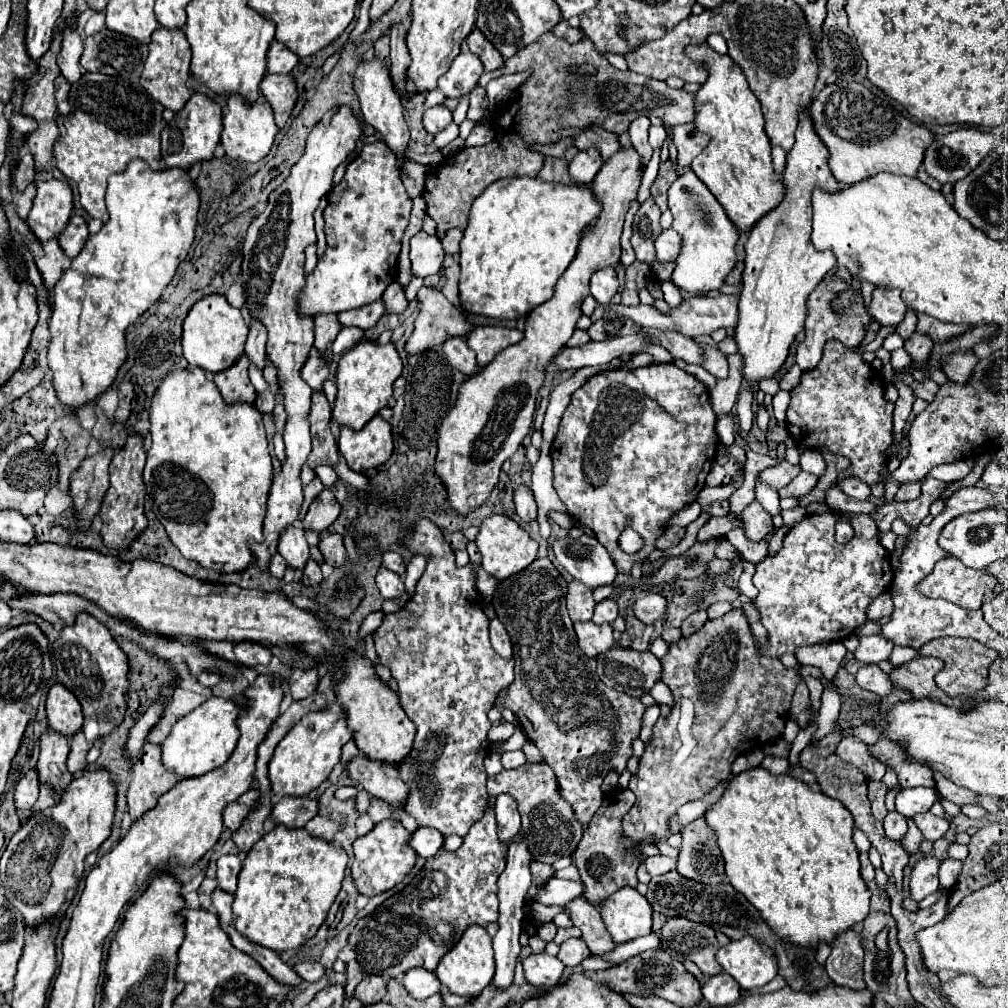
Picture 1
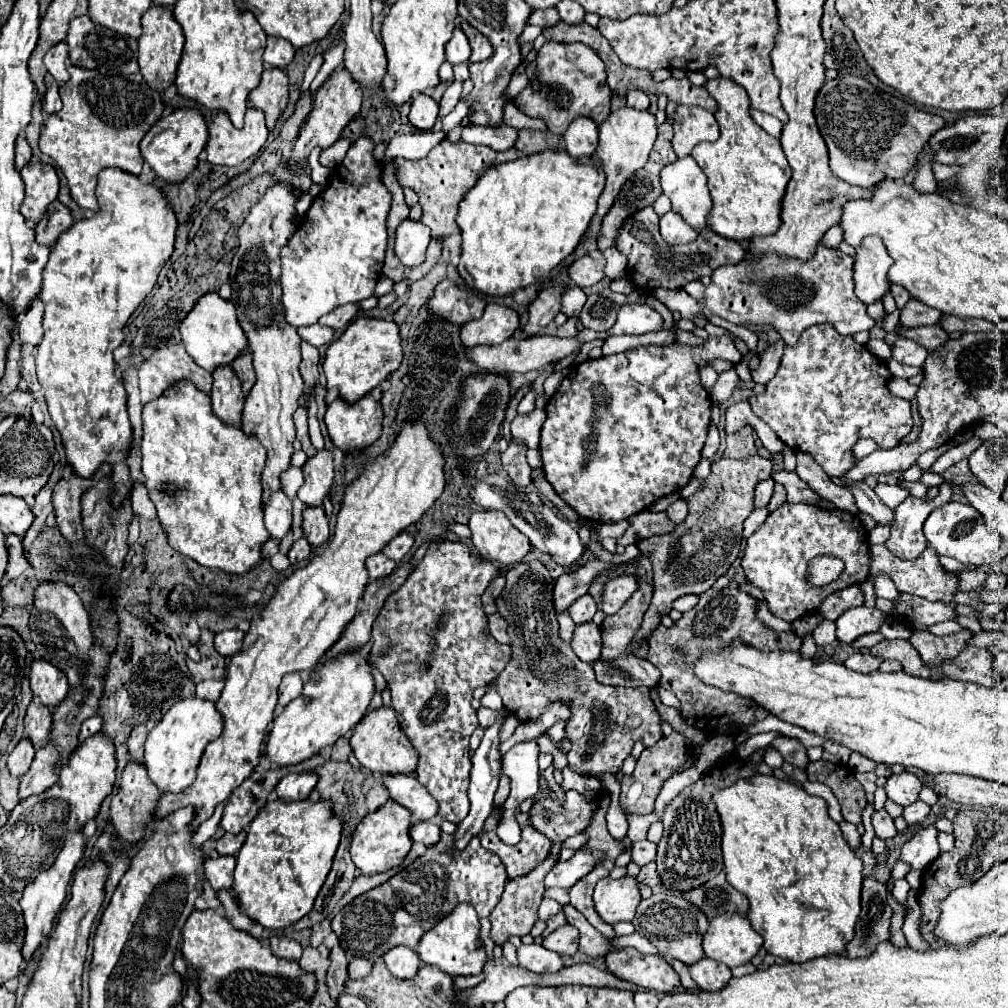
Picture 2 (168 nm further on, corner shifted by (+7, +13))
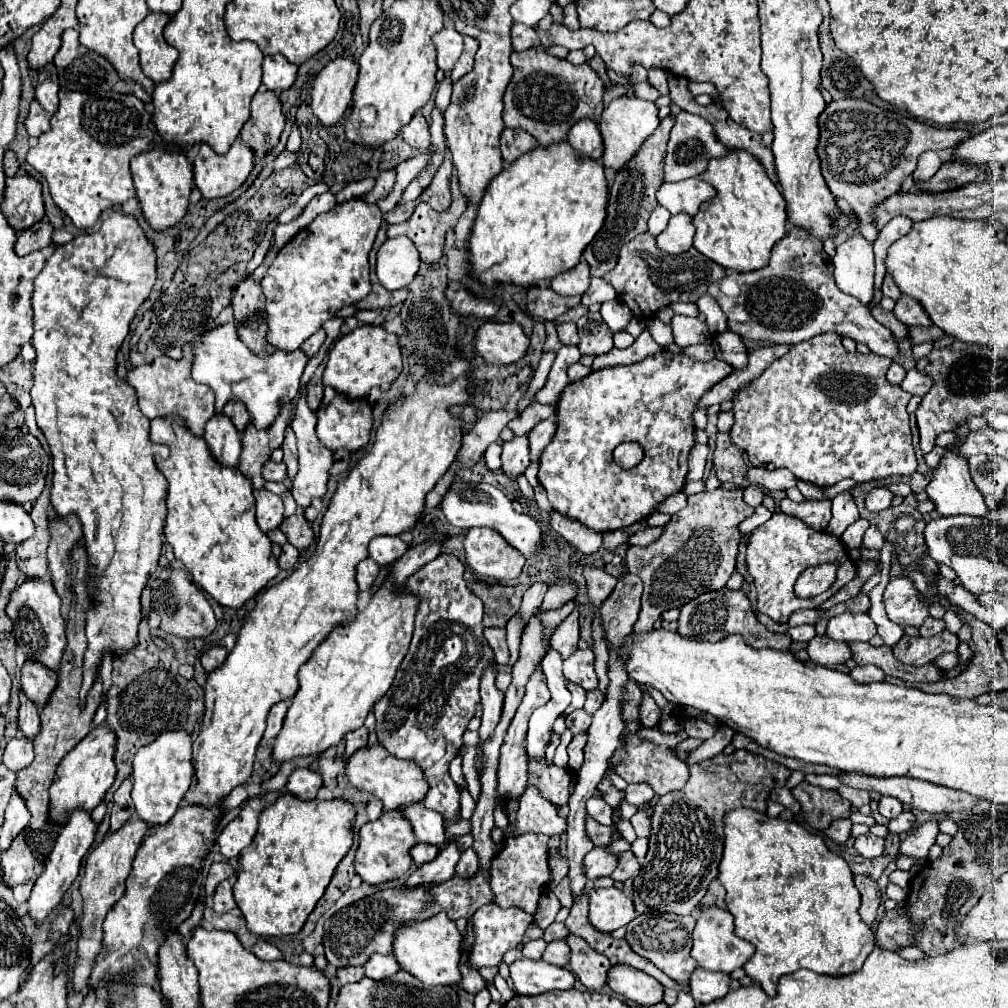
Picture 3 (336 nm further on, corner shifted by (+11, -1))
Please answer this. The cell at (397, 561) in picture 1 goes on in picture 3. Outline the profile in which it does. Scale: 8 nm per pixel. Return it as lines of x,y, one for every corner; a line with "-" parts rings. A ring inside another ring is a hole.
378,537
378,539
372,539
368,551
370,551
370,557
378,563
378,565
390,565
394,561
398,561
406,551
410,549
410,545
406,541
402,541
400,537

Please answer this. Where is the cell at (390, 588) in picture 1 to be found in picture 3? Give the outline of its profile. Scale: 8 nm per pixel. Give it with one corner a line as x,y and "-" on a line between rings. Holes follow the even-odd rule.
370,557
364,559
364,561
358,565
358,573
356,573
358,589
360,589
360,591
368,591
368,589
374,585
378,573
380,573
380,567
378,567

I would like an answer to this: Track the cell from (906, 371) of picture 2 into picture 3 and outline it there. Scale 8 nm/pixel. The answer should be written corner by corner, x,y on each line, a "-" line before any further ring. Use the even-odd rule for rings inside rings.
892,363
886,377
888,377
888,381
890,381
892,385
900,385
900,383
904,381
904,377
906,377
906,369
900,367
900,365
896,365
896,363

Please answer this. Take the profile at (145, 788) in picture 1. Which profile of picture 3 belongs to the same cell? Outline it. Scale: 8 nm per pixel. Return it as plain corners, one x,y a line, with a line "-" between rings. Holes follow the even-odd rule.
130,817
118,831
108,833
104,837
104,841
86,859
86,871
84,871
84,877
80,881
80,893
84,897
84,915
82,915
82,921
80,921
82,935
78,939
78,963
70,973
70,977
74,981
74,989
84,991
88,987
86,981
88,981
88,975
92,971
94,957
100,951
100,945
102,945
104,917
110,911
110,907
122,897
124,887
126,887
124,881
130,875
132,861
134,861
134,857
138,853
138,847
142,843
144,835
148,833
148,829
150,829
150,825
146,821
142,821
138,817

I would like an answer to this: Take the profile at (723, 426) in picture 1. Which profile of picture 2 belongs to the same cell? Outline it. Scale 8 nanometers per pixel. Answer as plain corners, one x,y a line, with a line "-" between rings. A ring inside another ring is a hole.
730,369
726,373
720,373
718,381
714,385
714,401
716,403
728,401
730,395
732,395
732,391
736,389
736,385
738,385
738,375
736,375
734,369

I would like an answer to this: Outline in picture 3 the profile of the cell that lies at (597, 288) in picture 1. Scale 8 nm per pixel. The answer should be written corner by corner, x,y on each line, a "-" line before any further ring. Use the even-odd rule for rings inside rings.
582,259
574,271
566,271
566,275
558,275
554,283
550,283
550,289
554,289
558,295
584,295
590,287
590,267

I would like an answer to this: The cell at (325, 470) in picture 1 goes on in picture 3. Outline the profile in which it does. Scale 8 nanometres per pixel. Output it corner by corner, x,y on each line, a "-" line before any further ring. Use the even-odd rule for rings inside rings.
274,461
266,463
262,475
264,475
266,481
284,481
284,479
288,477
288,473
286,473
286,465
284,465
284,463
274,463

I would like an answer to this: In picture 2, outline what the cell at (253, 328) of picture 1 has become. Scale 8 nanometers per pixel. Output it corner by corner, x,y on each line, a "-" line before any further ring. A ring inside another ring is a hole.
246,351
242,357
238,357
238,359
232,363
232,369
234,369
234,373
238,375
238,379
242,381
242,393
248,395
250,389
254,387
254,381
256,381
254,367
252,367
252,353

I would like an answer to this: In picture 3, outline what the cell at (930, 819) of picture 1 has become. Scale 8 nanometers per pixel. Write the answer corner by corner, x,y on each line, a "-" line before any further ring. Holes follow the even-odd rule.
902,811
902,815
898,815
896,819
892,819
892,821
888,823
888,829
890,829
892,833
908,833
908,831
914,829
914,825
916,825
914,813
912,813
912,811

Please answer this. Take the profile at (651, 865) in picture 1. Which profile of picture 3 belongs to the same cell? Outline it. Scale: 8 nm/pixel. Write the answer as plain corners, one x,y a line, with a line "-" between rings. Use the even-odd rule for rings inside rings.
624,851
618,855
618,867
610,877
614,881
626,881
626,879
636,877
638,873
640,873
640,863
638,863
636,855
632,851

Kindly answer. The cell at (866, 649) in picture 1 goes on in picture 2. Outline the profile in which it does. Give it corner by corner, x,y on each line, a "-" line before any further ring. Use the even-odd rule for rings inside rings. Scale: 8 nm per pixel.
858,605
852,609
846,609
838,619
836,619
836,637
840,643
850,643
856,637
870,633
870,631
878,631
882,621
884,621
884,613
876,607
866,607
866,605

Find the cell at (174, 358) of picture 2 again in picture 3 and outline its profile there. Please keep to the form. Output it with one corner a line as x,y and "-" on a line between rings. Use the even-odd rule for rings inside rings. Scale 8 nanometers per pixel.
184,345
182,359
170,359
168,355
162,355
148,365
130,369
126,381
134,387
138,395
138,405
148,419
182,415
186,419
186,425
196,431
194,435
202,435
206,421
214,415
214,391
190,379
190,345

